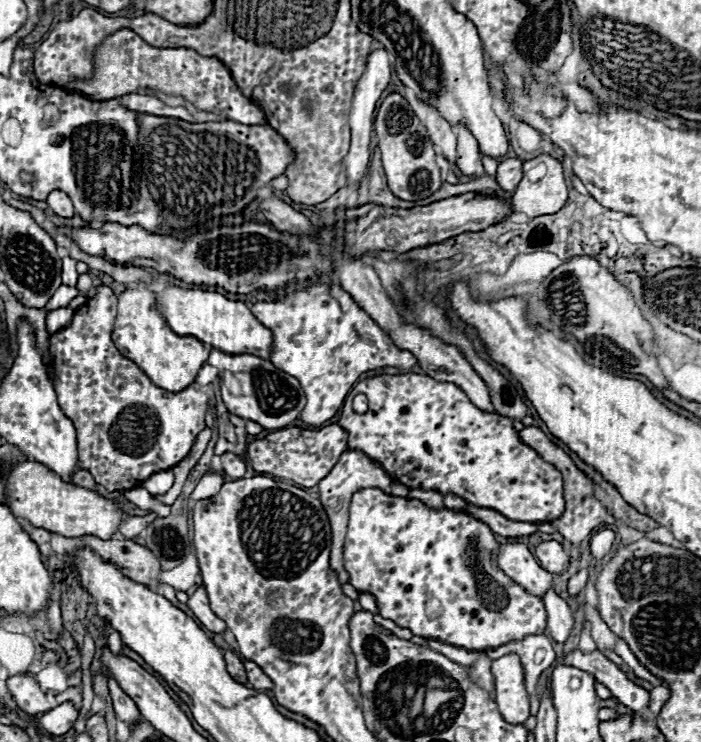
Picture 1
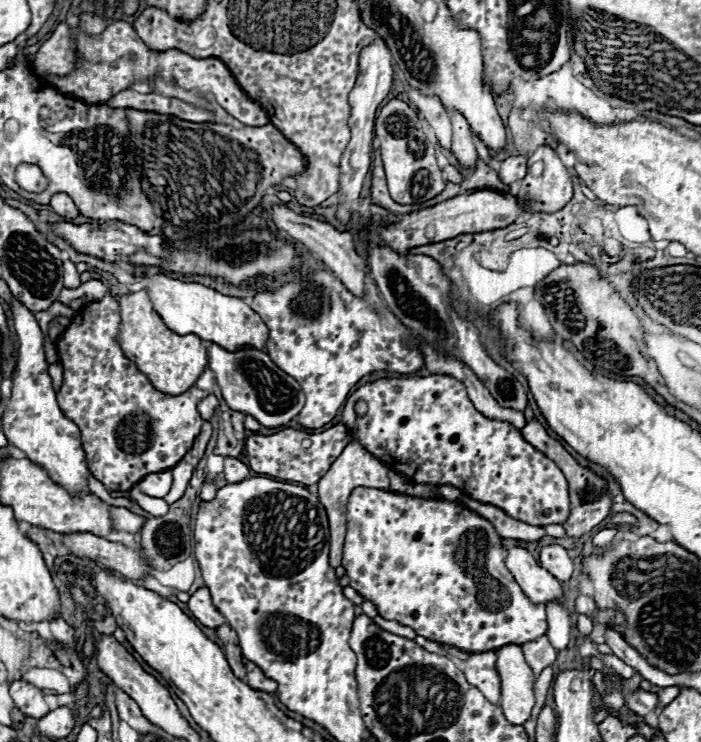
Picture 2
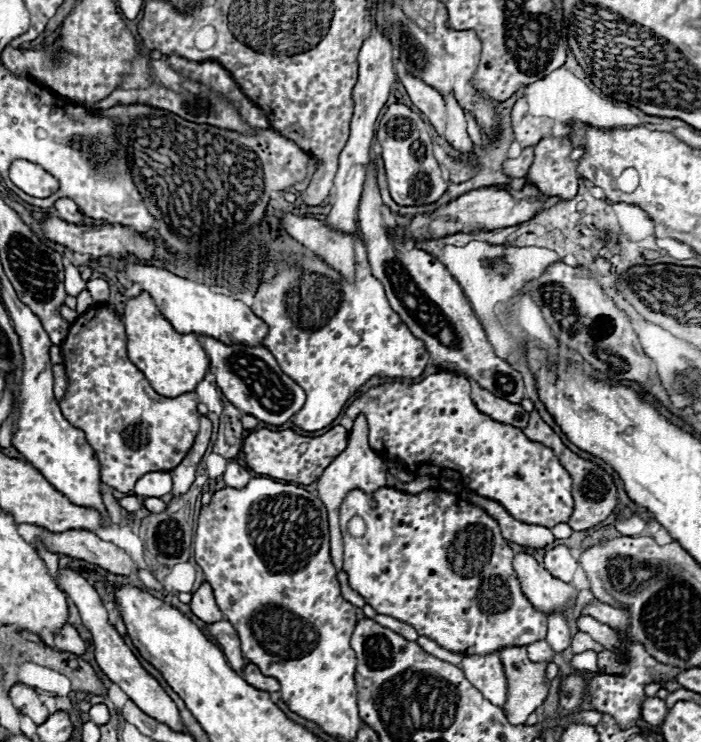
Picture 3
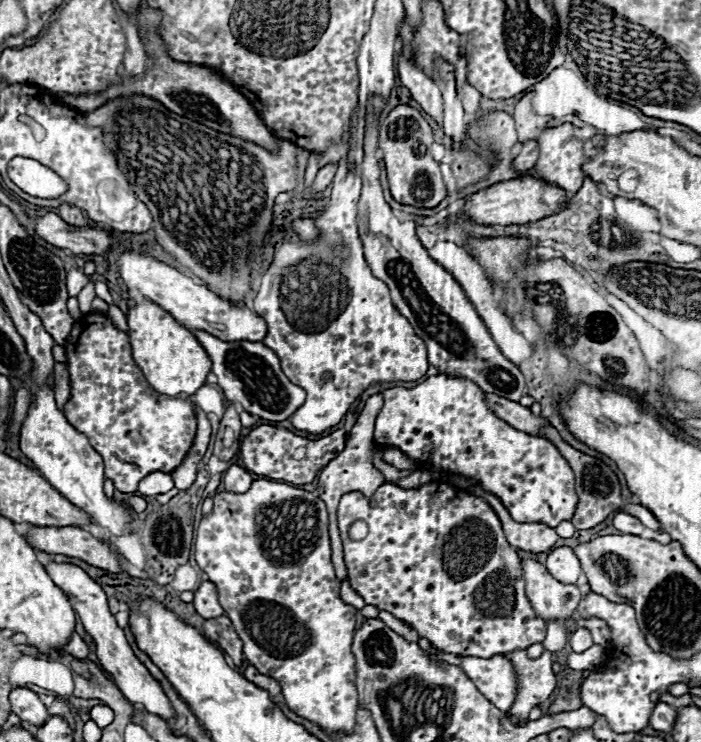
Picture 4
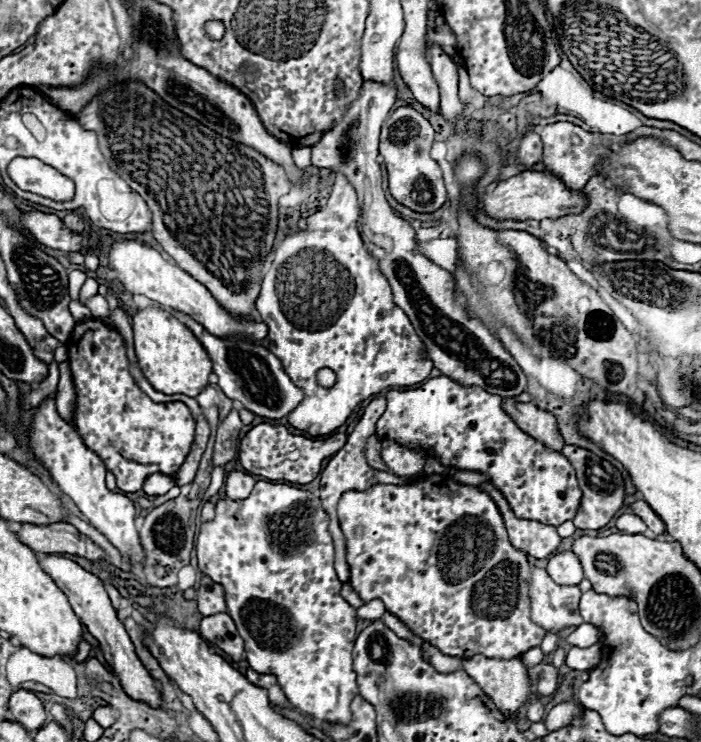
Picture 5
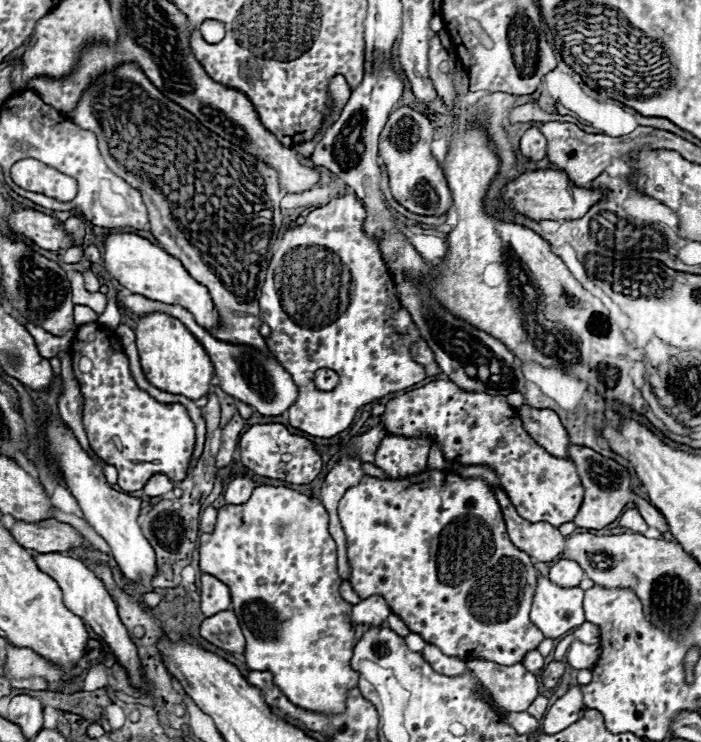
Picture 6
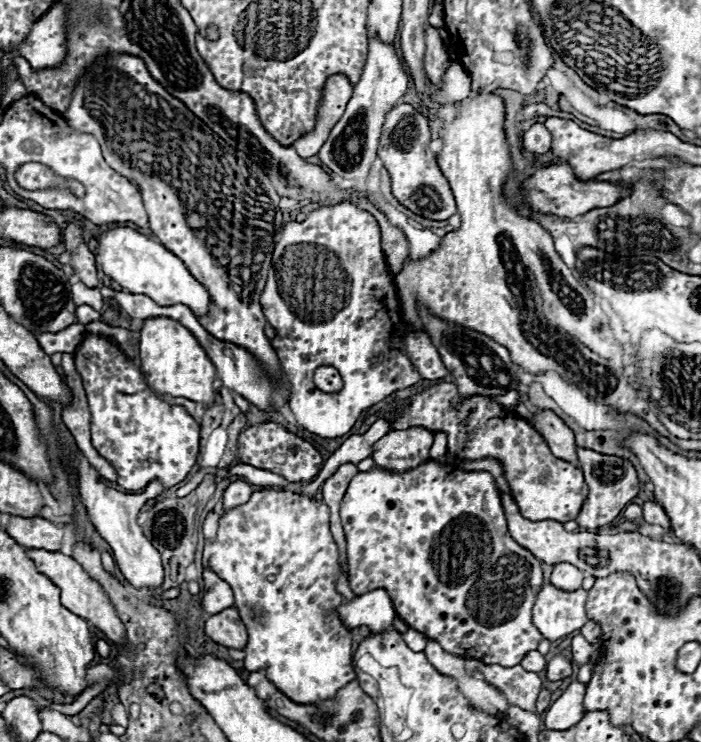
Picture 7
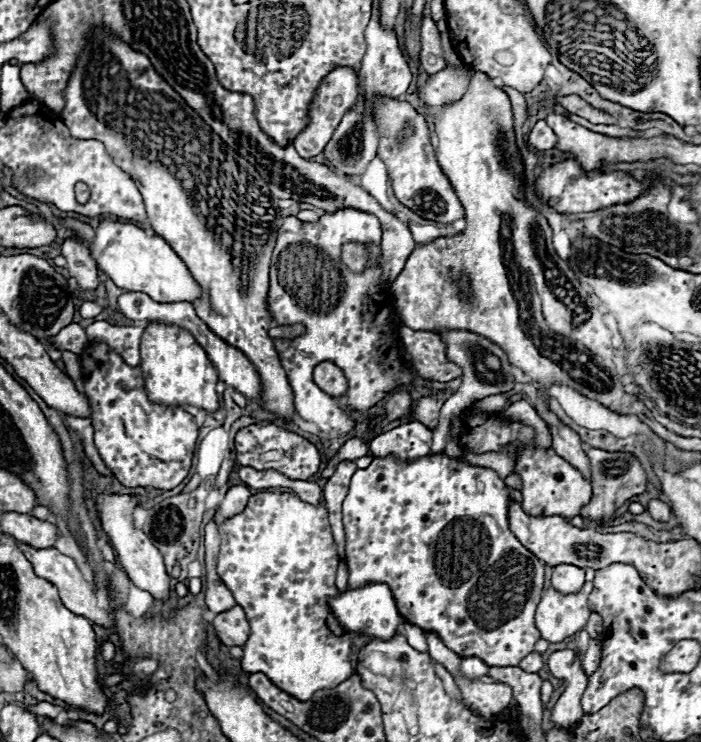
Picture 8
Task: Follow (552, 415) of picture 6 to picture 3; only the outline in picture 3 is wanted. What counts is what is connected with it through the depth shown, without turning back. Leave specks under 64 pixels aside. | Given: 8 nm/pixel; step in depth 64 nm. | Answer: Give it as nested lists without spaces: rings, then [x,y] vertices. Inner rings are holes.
[[[468,378],[468,380],[472,382],[472,398],[474,398],[476,406],[484,414],[492,416],[498,422],[504,422],[504,424],[510,424],[514,428],[520,428],[520,430],[524,430],[528,426],[528,412],[520,404],[512,404],[512,402],[508,402],[504,398],[498,398],[492,392],[482,390],[472,378]]]

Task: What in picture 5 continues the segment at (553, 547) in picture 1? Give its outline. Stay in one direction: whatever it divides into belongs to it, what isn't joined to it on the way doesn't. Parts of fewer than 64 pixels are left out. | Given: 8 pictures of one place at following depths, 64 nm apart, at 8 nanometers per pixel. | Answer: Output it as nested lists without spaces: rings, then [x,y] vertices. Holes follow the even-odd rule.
[[[570,550],[554,554],[550,558],[546,570],[552,576],[552,580],[562,584],[562,586],[576,586],[584,578],[582,566],[580,566],[578,558]]]

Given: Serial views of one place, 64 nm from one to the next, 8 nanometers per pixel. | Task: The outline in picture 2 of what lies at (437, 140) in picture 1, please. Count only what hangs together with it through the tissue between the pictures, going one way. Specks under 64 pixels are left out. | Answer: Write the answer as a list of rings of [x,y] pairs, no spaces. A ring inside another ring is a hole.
[[[406,84],[406,92],[408,92],[412,104],[424,114],[426,122],[432,126],[438,142],[440,142],[444,148],[450,148],[450,144],[452,144],[450,118],[448,118],[446,108],[444,108],[442,102],[438,100],[438,96],[422,94],[418,88],[412,88],[410,84]]]

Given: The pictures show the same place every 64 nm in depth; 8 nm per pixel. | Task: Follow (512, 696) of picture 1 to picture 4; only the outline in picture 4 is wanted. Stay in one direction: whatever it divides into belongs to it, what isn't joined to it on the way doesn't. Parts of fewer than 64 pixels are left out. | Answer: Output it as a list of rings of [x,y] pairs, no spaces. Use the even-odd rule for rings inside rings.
[[[516,650],[506,656],[514,662],[514,668],[518,672],[518,696],[514,706],[508,712],[512,724],[518,724],[518,726],[526,724],[528,712],[536,704],[544,702],[556,688],[556,676],[552,672],[550,656],[552,654],[546,652],[538,662],[528,662],[524,650]]]

